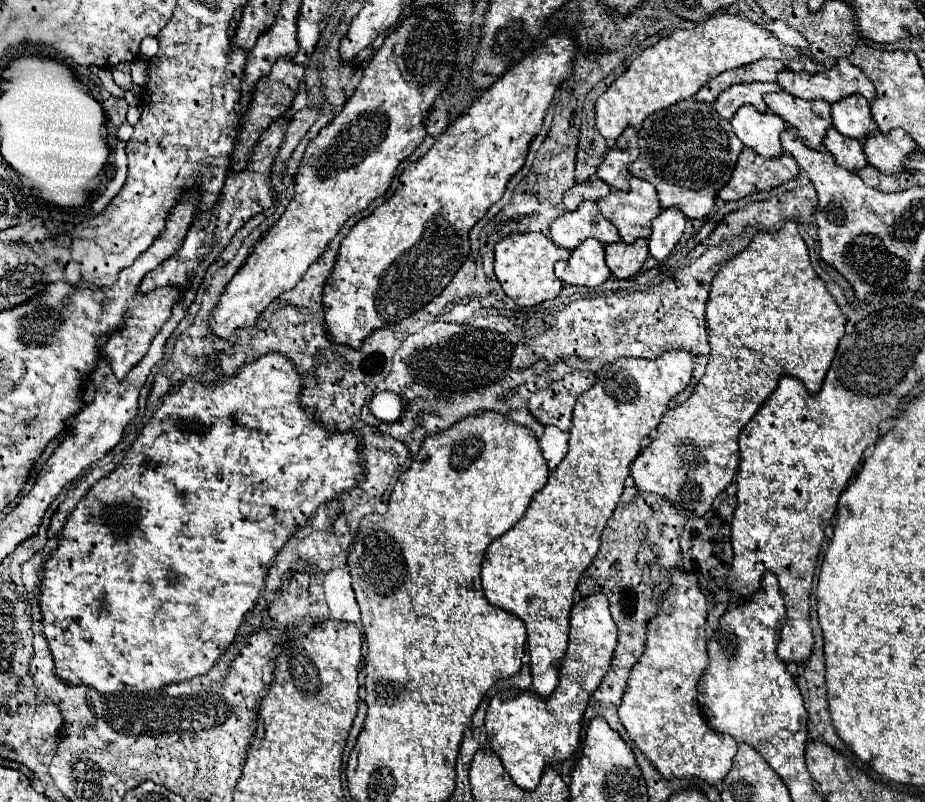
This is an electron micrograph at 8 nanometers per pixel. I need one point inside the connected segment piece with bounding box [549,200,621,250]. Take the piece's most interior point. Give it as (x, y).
(569, 230)

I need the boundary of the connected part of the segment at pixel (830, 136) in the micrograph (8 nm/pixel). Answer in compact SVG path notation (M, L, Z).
M835 128L827 130L827 136L823 138L823 146L835 156L835 162L849 172L857 172L863 166L867 166L867 158L859 140L851 140L839 134Z

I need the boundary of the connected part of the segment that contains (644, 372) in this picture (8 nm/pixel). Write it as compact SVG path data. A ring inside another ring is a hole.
M669 350L653 360L623 358L605 364L597 374L595 384L585 390L575 402L567 456L549 476L545 488L533 496L523 518L503 536L495 538L485 550L485 560L481 568L483 592L493 606L511 612L525 622L533 688L539 696L549 696L559 682L561 658L567 652L573 592L577 588L581 572L587 570L599 550L601 532L623 494L625 478L631 472L631 464L639 456L643 440L649 438L649 434L661 422L661 416L667 412L669 400L689 384L691 372L693 360L683 350Z

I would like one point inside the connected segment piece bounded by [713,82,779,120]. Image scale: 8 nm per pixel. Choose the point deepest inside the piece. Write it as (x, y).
(728, 102)

